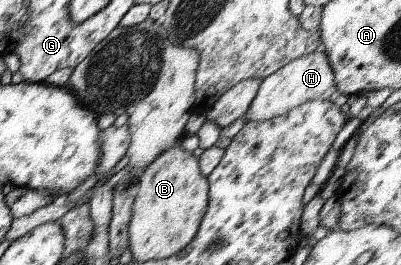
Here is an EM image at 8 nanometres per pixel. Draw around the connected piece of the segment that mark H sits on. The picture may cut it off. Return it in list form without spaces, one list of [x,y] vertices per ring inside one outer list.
[[[318,49],[313,53],[294,59],[280,70],[263,78],[254,100],[245,113],[245,120],[246,122],[267,121],[286,114],[289,110],[295,109],[308,101],[315,101],[316,99],[328,101],[336,90],[337,86],[329,58],[324,49]]]

